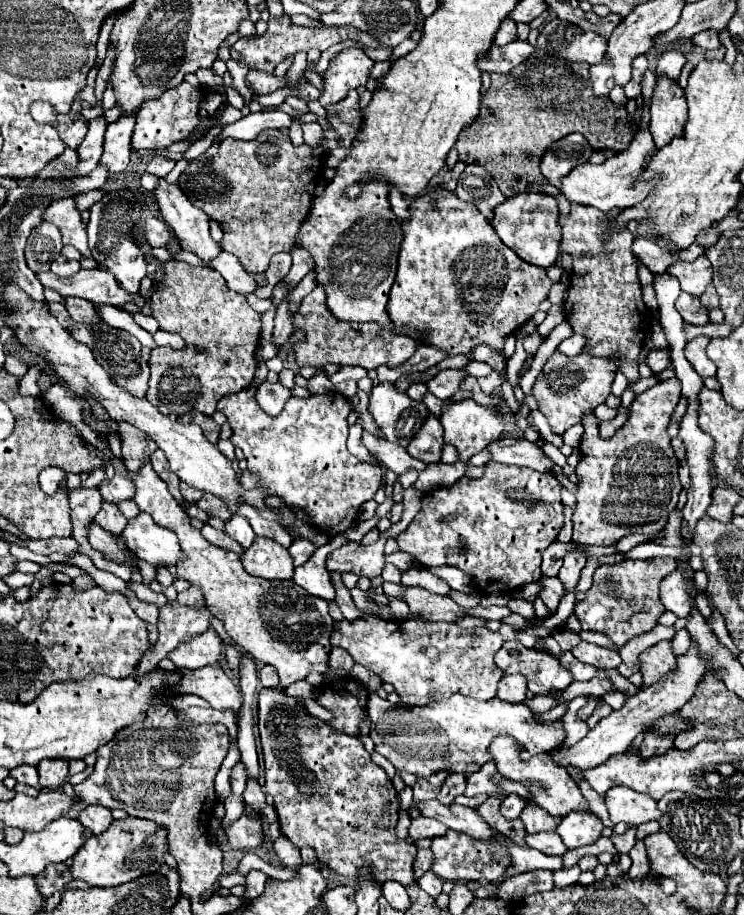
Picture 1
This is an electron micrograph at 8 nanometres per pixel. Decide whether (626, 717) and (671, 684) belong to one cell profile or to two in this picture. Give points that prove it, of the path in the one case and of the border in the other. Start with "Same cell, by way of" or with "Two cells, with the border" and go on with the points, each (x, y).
Same cell, by way of (655, 711)

